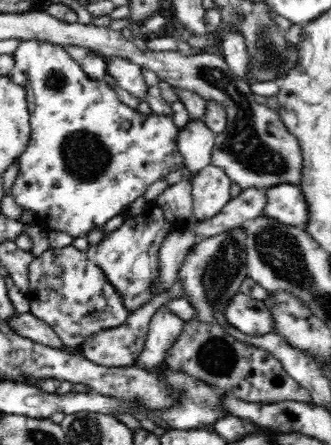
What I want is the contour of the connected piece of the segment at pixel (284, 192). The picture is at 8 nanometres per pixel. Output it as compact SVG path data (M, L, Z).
M277 184L268 187L265 192L268 200L263 214L268 218L288 226L304 227L308 224L308 202L299 185Z

